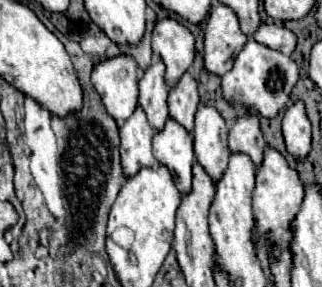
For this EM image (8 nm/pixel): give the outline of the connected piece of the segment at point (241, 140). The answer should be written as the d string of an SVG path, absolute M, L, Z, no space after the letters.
M252 113L252 115L238 117L230 127L228 145L232 151L244 151L246 155L250 155L254 165L260 163L260 159L264 157L266 141L264 141L262 131L260 131L258 115Z

